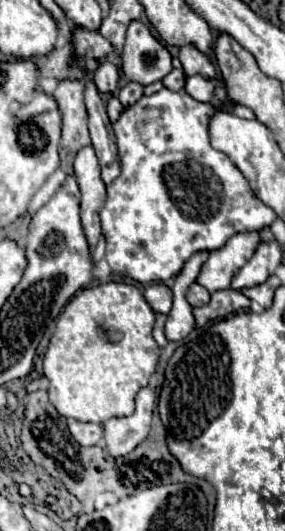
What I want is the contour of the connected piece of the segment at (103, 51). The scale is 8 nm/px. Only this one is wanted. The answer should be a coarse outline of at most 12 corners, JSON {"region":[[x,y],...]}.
{"region":[[73,26],[83,58],[105,58],[113,46],[99,34]]}

